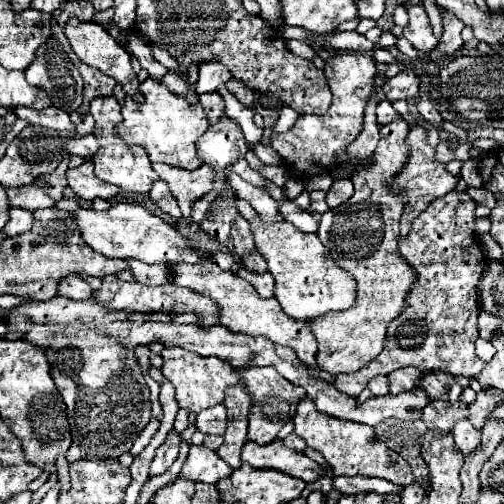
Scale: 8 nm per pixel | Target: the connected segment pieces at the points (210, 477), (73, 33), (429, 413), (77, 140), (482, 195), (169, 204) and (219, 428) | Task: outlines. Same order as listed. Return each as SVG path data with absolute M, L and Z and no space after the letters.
M191 446L181 474L193 482L215 484L221 478L229 478L233 470L217 456L217 452L209 450L207 446Z
M69 18L69 22L65 24L65 36L69 38L73 52L77 54L77 58L81 62L85 62L85 64L101 70L107 76L113 76L123 86L123 90L127 94L131 94L131 96L139 94L139 90L137 90L137 84L139 84L137 82L137 74L131 68L131 54L119 42L115 42L115 38L111 38L101 24L79 22L77 18Z
M461 400L457 402L429 402L423 408L421 420L426 424L429 430L437 429L441 432L451 432L455 422L467 418L467 404L463 404Z
M93 134L75 136L75 138L67 138L67 140L65 140L65 148L67 148L67 152L71 152L71 154L89 158L91 154L95 154L95 152L99 150L99 142L97 142L97 138L95 138Z
M467 188L467 194L469 194L477 204L487 206L489 210L493 210L495 198L493 198L493 194L491 194L489 190L485 190L485 188Z
M157 180L149 192L151 202L155 202L163 212L167 212L173 218L181 218L181 210L177 206L177 200L173 198L171 190L167 188L167 184L163 180Z
M217 404L213 408L207 408L197 414L197 430L203 434L219 434L223 436L227 428L227 416L225 416L225 406Z

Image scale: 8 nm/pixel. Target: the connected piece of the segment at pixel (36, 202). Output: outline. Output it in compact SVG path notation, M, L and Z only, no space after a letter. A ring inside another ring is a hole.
M27 184L15 190L7 190L7 198L11 206L23 208L27 212L35 212L39 208L51 208L55 204L55 200L51 200L49 196L45 196L37 186Z

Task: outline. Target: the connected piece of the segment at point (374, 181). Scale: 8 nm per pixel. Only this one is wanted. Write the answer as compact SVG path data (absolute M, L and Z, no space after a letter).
M397 118L395 122L381 126L381 130L379 130L381 142L379 142L377 150L373 152L371 166L363 166L363 170L353 172L353 184L355 184L353 198L347 204L321 214L321 222L319 222L319 230L317 230L319 240L329 250L333 262L341 270L347 270L357 282L355 306L351 306L349 310L343 310L343 312L335 312L335 316L319 316L313 320L307 320L307 326L311 328L313 336L317 338L317 346L319 346L317 348L317 364L321 370L325 370L329 374L341 374L341 372L351 374L351 372L363 368L367 362L371 362L383 350L387 324L401 314L407 292L415 280L415 272L409 268L409 264L397 252L399 216L401 216L405 202L399 194L393 194L387 188L387 182L403 168L403 164L407 160L407 144L405 144L407 132L409 132L409 126L403 118Z

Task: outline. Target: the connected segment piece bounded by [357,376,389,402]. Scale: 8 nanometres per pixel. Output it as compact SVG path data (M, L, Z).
M375 376L375 378L371 378L369 386L357 396L357 402L365 402L367 398L383 396L383 394L387 394L387 392L389 392L389 388L387 388L387 378L385 378L385 376Z

